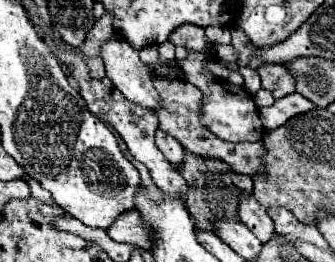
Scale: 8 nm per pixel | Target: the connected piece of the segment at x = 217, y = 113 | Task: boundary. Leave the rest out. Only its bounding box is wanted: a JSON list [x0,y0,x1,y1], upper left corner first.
[179,52,265,142]

